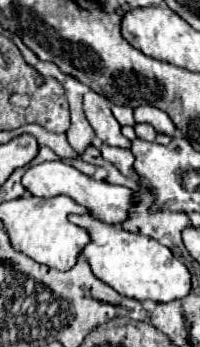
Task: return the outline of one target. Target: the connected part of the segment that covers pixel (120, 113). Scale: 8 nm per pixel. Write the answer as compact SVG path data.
M111 106L111 112L115 116L115 120L121 124L121 126L133 126L135 120L133 120L133 110L129 110L129 106Z

